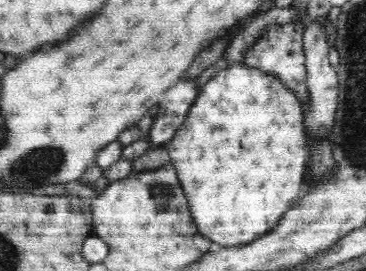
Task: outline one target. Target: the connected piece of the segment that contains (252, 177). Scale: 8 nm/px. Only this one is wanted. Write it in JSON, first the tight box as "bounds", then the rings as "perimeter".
{"bounds":[164,63,309,248],"perimeter":[[[243,63],[218,71],[198,93],[183,131],[179,129],[164,148],[169,152],[170,164],[176,169],[183,189],[191,195],[191,203],[195,203],[195,213],[191,216],[195,217],[201,235],[209,238],[216,248],[245,245],[271,231],[301,196],[301,183],[304,183],[303,175],[309,160],[309,151],[305,147],[306,131],[303,131],[303,104],[295,91],[277,76]]]}

